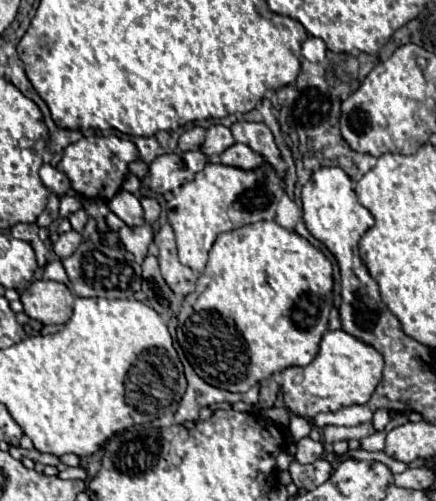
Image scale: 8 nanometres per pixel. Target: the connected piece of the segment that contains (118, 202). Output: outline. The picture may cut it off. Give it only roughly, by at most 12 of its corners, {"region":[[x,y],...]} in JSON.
{"region":[[131,192],[109,200],[109,210],[127,226],[143,226],[143,208]]}

